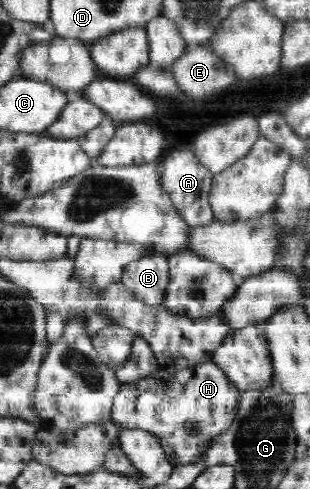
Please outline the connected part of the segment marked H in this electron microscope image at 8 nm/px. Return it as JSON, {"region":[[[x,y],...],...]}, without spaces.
{"region":[[[204,361],[178,370],[172,379],[156,376],[121,383],[112,405],[111,418],[120,429],[144,429],[154,434],[160,440],[166,458],[172,465],[189,465],[195,464],[198,456],[210,447],[214,439],[231,426],[232,420],[237,416],[241,399],[241,391],[226,377],[220,366],[216,362]]]}

